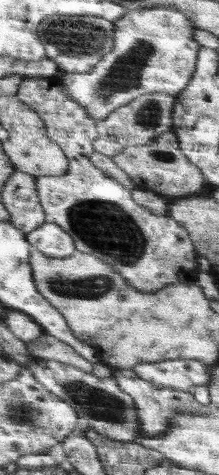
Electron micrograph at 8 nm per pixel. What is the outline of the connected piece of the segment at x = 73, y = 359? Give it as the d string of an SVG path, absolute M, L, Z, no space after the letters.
M45 332L39 339L27 343L34 357L44 360L63 361L80 369L94 373L94 362L88 361L81 353L78 353L69 343Z

